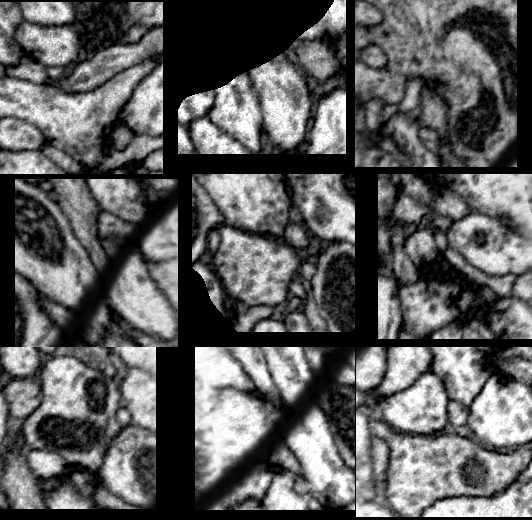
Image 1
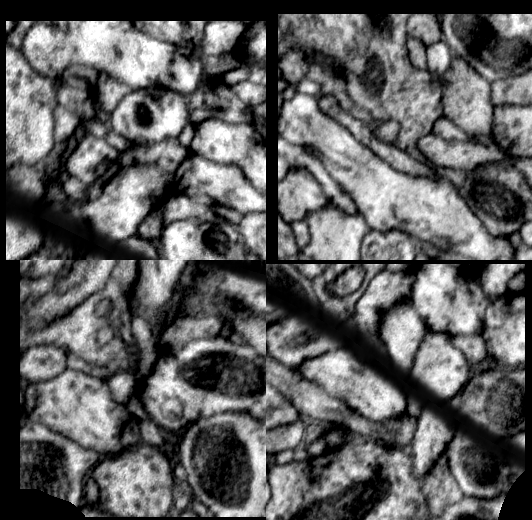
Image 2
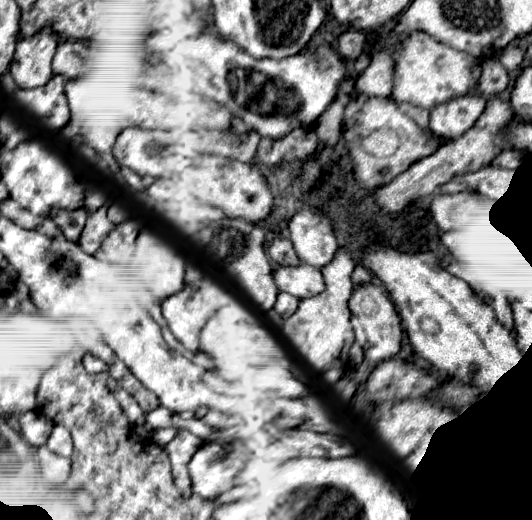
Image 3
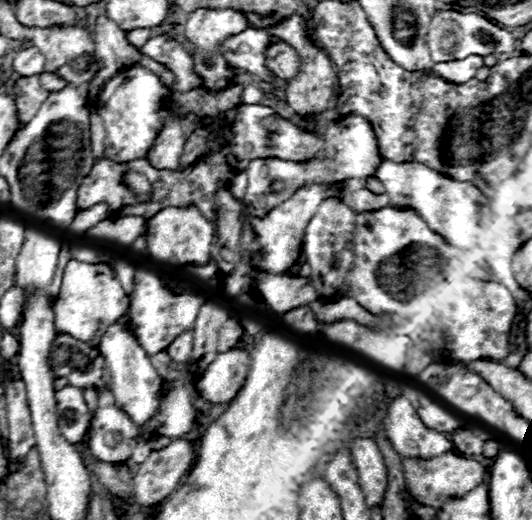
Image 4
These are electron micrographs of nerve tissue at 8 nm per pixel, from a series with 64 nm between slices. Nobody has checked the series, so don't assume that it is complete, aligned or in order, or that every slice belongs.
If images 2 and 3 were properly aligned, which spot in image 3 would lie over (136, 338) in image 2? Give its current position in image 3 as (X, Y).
(344, 146)

